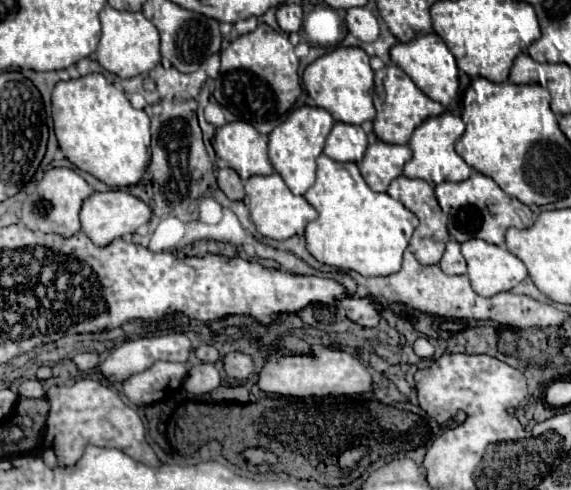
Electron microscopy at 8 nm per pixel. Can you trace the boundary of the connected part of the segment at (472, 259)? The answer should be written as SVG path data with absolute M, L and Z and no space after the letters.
M467 240L461 244L461 252L467 260L471 286L481 296L507 292L527 278L527 268L515 254L485 240Z

